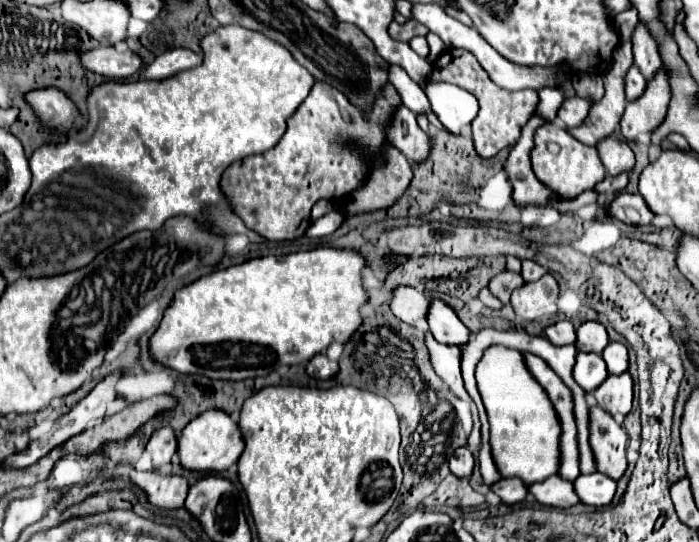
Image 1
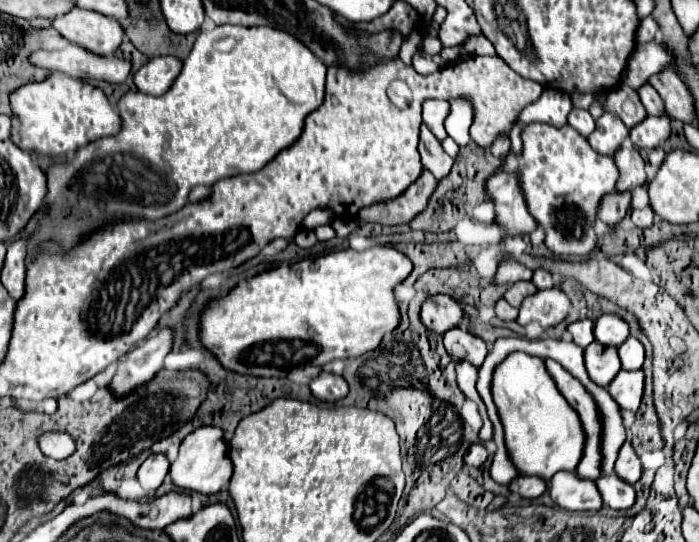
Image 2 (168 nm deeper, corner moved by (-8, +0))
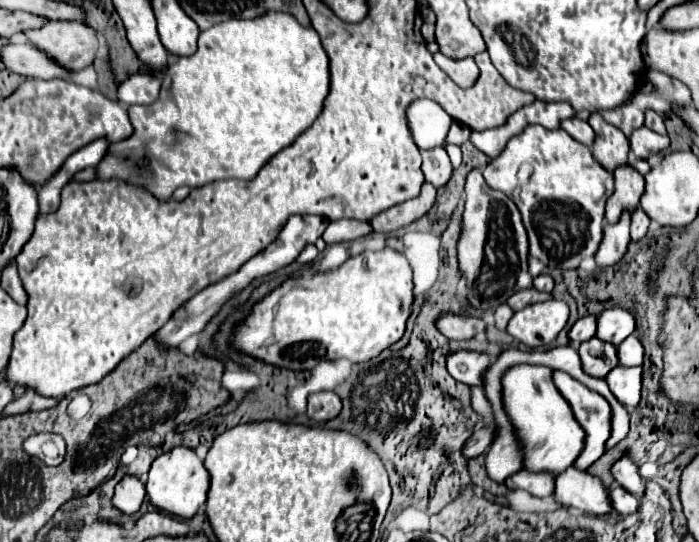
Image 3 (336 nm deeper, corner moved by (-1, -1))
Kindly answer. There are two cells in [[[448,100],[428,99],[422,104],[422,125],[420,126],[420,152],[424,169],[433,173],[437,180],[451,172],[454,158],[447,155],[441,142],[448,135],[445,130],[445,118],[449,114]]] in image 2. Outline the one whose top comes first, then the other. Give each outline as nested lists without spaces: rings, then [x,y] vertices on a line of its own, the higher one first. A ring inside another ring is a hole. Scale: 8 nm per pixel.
[[[428,99],[422,104],[422,124],[427,125],[430,133],[442,142],[448,135],[445,130],[445,118],[449,114],[448,100]]]
[[[425,124],[420,126],[418,152],[420,152],[424,169],[433,173],[437,180],[443,179],[451,172],[454,158],[445,153],[441,142],[438,141],[437,137],[434,137],[433,133],[430,133],[430,129]]]

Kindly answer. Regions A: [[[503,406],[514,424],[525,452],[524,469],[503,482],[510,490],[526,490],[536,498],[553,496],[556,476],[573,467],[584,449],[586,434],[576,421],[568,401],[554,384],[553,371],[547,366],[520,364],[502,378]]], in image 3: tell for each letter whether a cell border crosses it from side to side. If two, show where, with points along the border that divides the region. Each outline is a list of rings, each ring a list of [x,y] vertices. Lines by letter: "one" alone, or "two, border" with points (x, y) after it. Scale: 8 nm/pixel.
A: two, border (524, 469), (547, 470), (557, 474)

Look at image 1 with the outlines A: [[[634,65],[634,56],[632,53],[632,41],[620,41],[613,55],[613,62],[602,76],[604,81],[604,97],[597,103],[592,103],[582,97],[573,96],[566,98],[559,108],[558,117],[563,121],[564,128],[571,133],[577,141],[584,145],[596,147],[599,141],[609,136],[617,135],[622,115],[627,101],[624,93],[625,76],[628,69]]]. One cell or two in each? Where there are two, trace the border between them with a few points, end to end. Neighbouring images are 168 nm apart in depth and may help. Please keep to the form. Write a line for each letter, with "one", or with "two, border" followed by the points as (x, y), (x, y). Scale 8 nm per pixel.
A: two, border (592, 103), (582, 122), (576, 127), (567, 129)

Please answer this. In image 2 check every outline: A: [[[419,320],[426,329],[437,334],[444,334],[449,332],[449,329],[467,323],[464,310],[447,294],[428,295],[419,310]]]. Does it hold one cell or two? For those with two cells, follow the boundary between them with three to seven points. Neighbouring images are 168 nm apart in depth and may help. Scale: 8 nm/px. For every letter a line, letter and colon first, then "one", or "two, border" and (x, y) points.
A: one

